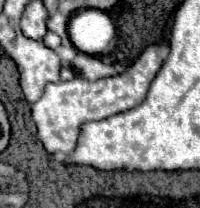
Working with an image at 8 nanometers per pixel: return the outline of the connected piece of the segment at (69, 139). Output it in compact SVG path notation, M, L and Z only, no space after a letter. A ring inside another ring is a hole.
M158 43L146 47L142 55L116 77L106 77L98 81L86 81L82 77L74 77L72 81L50 83L42 99L32 107L32 119L38 127L38 139L42 139L46 151L52 155L56 153L56 155L68 157L76 149L80 127L84 123L106 119L110 115L116 115L140 105L146 99L152 79L156 77L156 73L164 63L160 53L162 53L162 47Z

